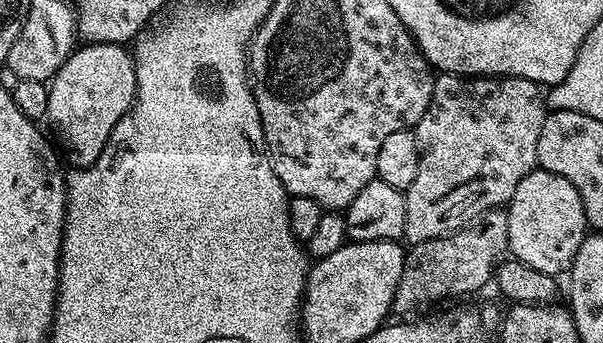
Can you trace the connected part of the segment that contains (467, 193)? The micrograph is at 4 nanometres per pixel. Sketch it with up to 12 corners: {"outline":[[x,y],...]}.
{"outline":[[436,75],[414,126],[408,245],[537,168],[549,109],[516,76]]}

